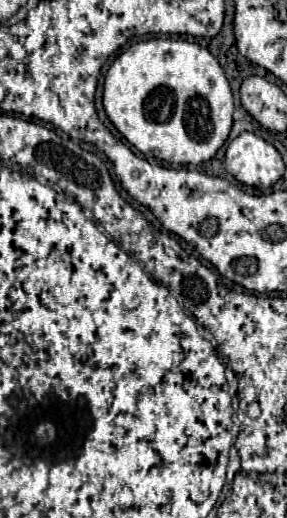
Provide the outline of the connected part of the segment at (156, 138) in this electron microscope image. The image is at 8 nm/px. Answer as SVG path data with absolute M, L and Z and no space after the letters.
M155 38L131 44L105 74L103 106L113 126L145 156L169 164L201 164L225 144L233 124L233 94L217 58L195 42Z

